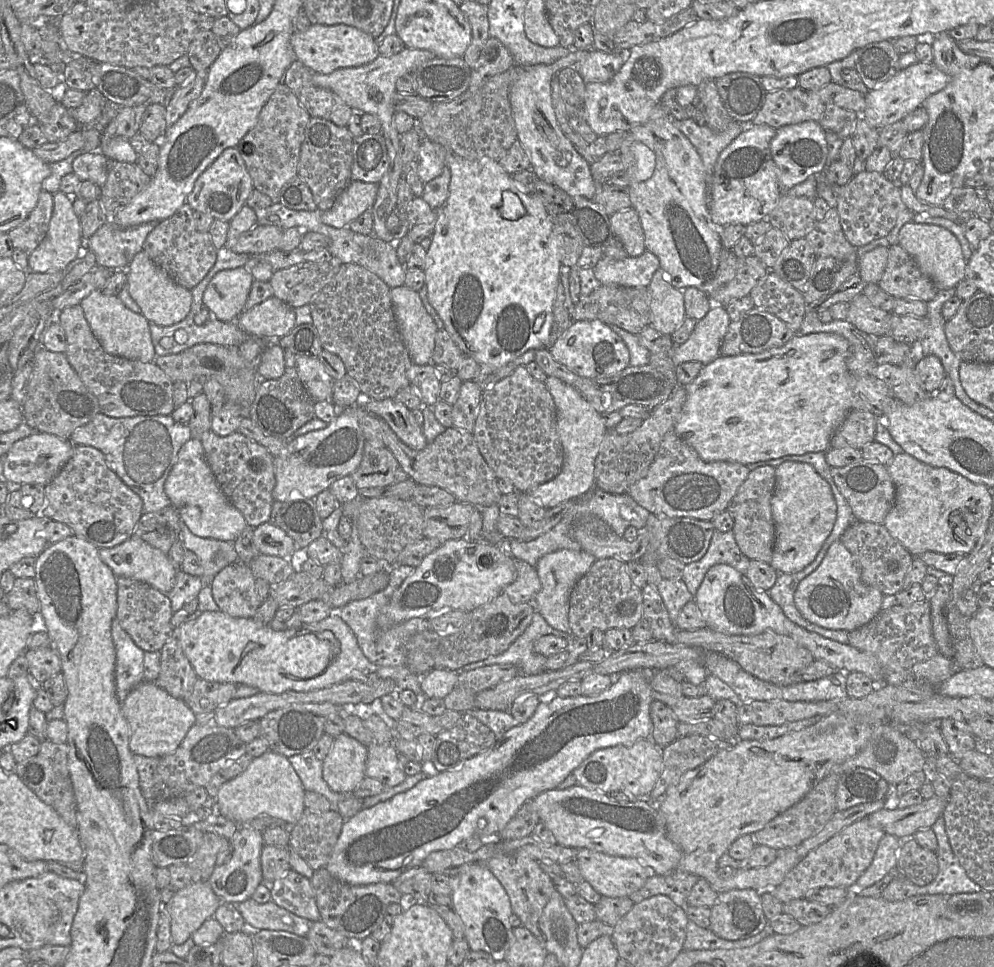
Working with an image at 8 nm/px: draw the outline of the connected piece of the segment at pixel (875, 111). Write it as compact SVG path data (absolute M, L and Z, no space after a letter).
M918 62L910 65L865 95L865 109L860 116L877 129L902 121L910 112L922 106L926 98L944 89L949 81L949 76L933 63Z

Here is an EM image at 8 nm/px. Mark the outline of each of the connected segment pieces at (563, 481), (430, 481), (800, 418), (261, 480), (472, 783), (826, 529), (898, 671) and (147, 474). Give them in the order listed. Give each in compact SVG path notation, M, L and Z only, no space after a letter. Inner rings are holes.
M548 376L545 385L557 410L557 430L564 452L564 462L556 477L526 493L539 506L551 509L563 502L578 499L595 487L595 460L608 429L601 414L575 388L553 376Z
M381 418L380 426L385 447L417 484L443 488L450 492L457 502L469 503L478 508L486 508L499 502L502 493L497 485L497 477L481 455L472 433L449 427L424 449L414 450L404 444Z
M811 333L795 335L785 345L771 348L757 354L744 354L732 357L719 356L713 362L704 365L699 375L684 386L687 398L681 414L674 425L675 433L705 462L728 461L748 465L759 461L781 458L787 455L803 455L811 452L826 452L830 448L830 440L845 420L852 408L853 376L849 372L846 360L849 355L849 342L835 333Z
M209 430L200 440L220 488L231 504L243 514L247 524L257 527L270 521L276 478L274 457L267 448L239 431L222 437Z
M642 669L629 670L620 673L613 679L612 685L595 696L556 696L550 702L540 702L534 714L524 723L509 729L501 739L497 740L493 746L477 755L467 759L456 769L442 771L419 781L411 789L394 795L389 800L380 802L370 808L362 808L354 816L345 819L339 838L332 851L330 859L325 869L336 879L351 885L368 885L373 883L391 883L403 872L422 865L424 859L432 852L453 849L459 847L462 841L473 836L487 837L491 834L499 834L506 824L517 813L520 807L538 796L539 794L556 788L570 773L593 752L602 748L616 745L632 746L641 739L649 739L653 730L653 723L650 717L650 705L653 702L653 689L649 684L649 673Z
M784 462L775 468L771 511L775 538L770 566L777 573L802 571L817 556L837 518L837 505L829 484L810 464Z
M928 600L910 606L896 604L880 610L869 623L849 632L848 644L877 658L882 667L884 684L903 687L922 696L939 694L940 685L961 670L952 659L938 651Z
M98 413L89 423L75 429L70 436L74 445L91 446L103 453L108 467L143 501L143 514L171 506L165 492L165 481L170 474L180 448L192 438L188 424L176 422L171 415L114 418Z

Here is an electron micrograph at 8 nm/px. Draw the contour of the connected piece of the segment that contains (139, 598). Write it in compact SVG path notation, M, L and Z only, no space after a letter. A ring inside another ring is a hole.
M118 577L117 604L116 619L144 652L160 651L166 642L175 635L175 628L171 624L173 615L171 601L166 593L147 583L128 577Z

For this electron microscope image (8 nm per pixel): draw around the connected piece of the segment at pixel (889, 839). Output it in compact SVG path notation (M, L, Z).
M885 834L879 842L870 866L852 887L862 890L880 881L891 871L897 873L898 853L901 845L902 840L893 835Z

